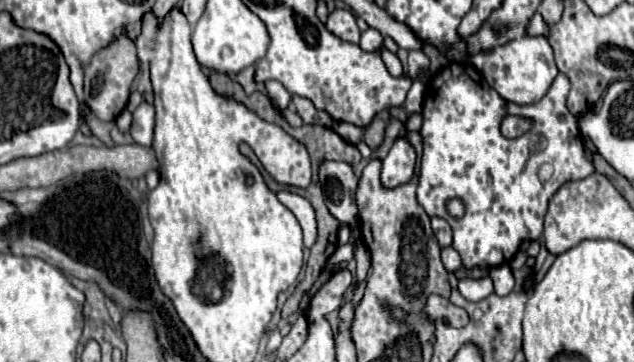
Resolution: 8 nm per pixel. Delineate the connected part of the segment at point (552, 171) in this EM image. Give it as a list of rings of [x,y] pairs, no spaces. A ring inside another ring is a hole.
[[[449,64],[447,68],[439,70],[435,74],[435,78],[429,80],[427,84],[427,90],[425,90],[425,102],[423,102],[423,126],[421,126],[421,136],[423,136],[423,158],[421,158],[421,172],[419,172],[419,186],[417,186],[417,202],[423,206],[423,210],[433,218],[433,216],[439,216],[443,220],[449,222],[451,230],[453,230],[453,248],[459,252],[461,260],[463,260],[463,266],[465,268],[493,268],[493,266],[501,266],[501,264],[507,264],[511,262],[511,258],[517,254],[519,246],[523,240],[539,240],[541,234],[543,234],[543,216],[547,212],[547,202],[549,202],[549,196],[553,196],[553,192],[557,192],[557,188],[569,180],[581,180],[589,174],[593,174],[593,164],[585,158],[585,152],[583,152],[583,142],[581,142],[581,134],[579,134],[579,128],[575,124],[575,116],[565,108],[565,100],[567,100],[567,94],[569,94],[569,80],[563,76],[563,74],[557,74],[557,78],[553,80],[549,92],[535,104],[529,104],[529,106],[517,106],[513,102],[505,102],[487,82],[485,78],[473,68],[473,66],[461,66],[461,64]],[[509,114],[519,114],[523,118],[529,118],[531,120],[531,128],[521,134],[519,138],[505,138],[499,130],[501,126],[501,120]],[[449,198],[461,198],[463,204],[465,204],[465,216],[463,218],[451,218],[445,210],[445,202]]]

